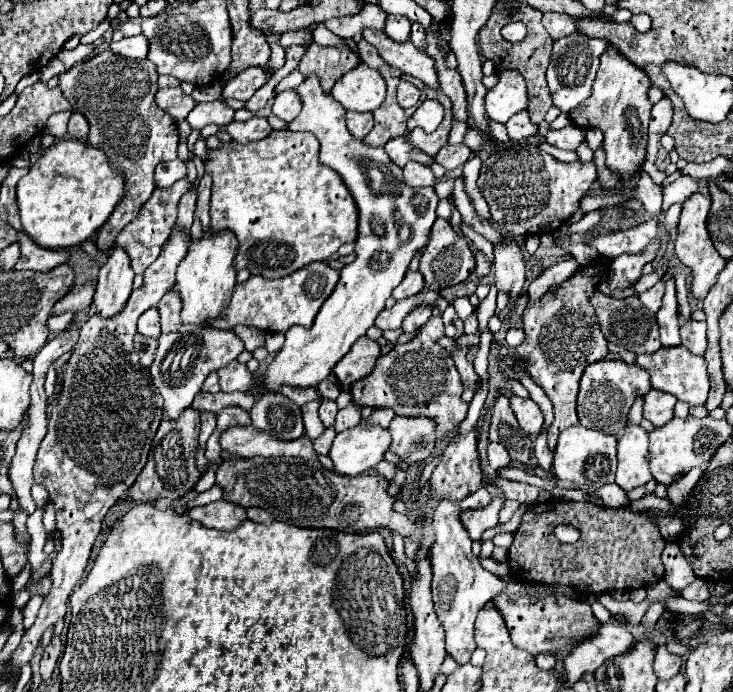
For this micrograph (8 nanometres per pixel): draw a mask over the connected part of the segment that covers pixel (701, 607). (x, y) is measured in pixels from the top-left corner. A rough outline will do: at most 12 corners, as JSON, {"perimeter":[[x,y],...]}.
{"perimeter":[[677,596],[665,604],[669,612],[687,616],[709,611],[707,601],[689,602]]}

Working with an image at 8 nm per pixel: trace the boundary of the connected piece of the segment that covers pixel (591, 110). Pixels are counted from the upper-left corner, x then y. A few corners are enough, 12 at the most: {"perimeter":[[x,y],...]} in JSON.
{"perimeter":[[613,46],[569,114],[629,184],[647,154],[647,74]]}

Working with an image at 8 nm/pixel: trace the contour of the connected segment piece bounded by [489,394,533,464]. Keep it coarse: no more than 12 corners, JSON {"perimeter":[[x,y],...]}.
{"perimeter":[[505,394],[495,398],[489,440],[527,464],[531,438],[519,428]]}

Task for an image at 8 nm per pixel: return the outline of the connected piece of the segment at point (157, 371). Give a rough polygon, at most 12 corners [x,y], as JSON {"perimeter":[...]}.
{"perimeter":[[233,330],[161,334],[149,368],[163,414],[181,416],[203,380],[245,350]]}

